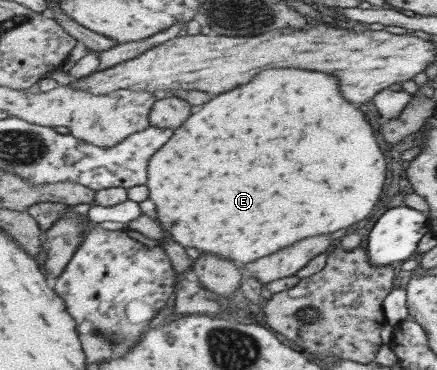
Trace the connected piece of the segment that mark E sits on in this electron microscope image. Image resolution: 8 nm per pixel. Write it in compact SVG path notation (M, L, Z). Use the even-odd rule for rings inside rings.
M297 68L261 72L251 84L213 98L197 114L193 114L191 120L183 124L183 128L175 132L175 136L171 138L171 144L167 144L163 152L157 152L154 156L155 158L150 160L149 180L146 186L149 192L148 198L155 202L164 230L169 230L172 238L185 248L196 248L199 252L219 254L227 260L242 262L244 265L271 256L309 236L331 234L331 232L339 234L339 231L365 220L375 210L375 204L381 198L388 175L387 159L377 142L377 136L371 124L367 122L367 116L343 98L337 78L325 72L309 72L309 70L297 70Z

